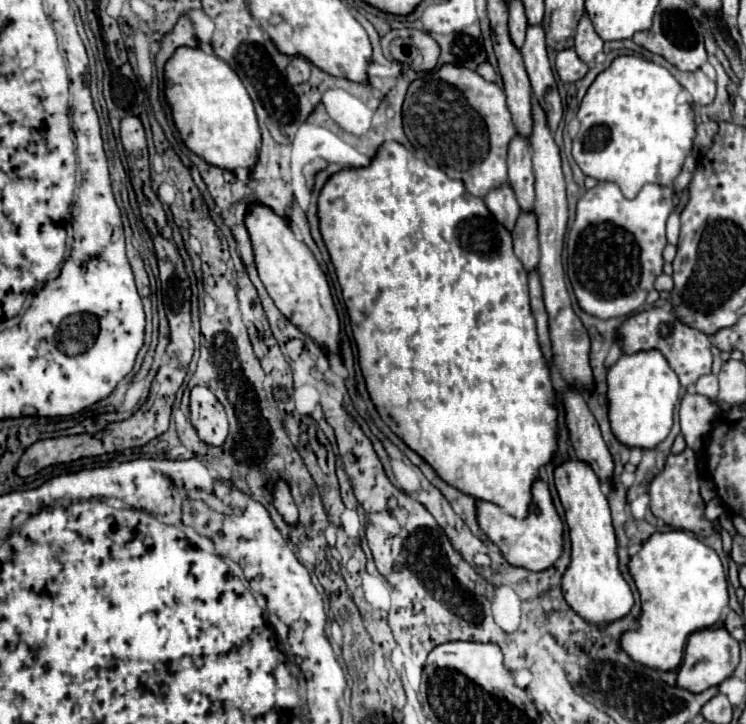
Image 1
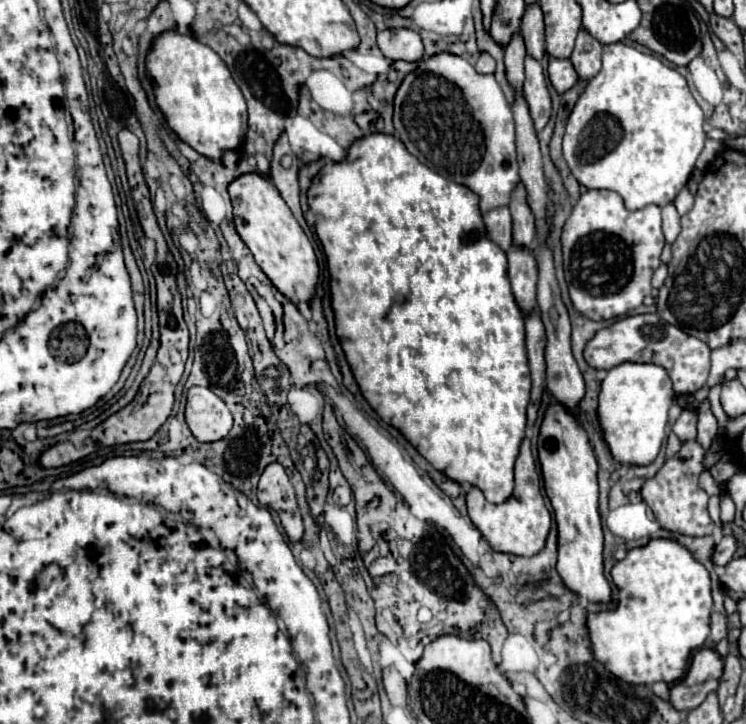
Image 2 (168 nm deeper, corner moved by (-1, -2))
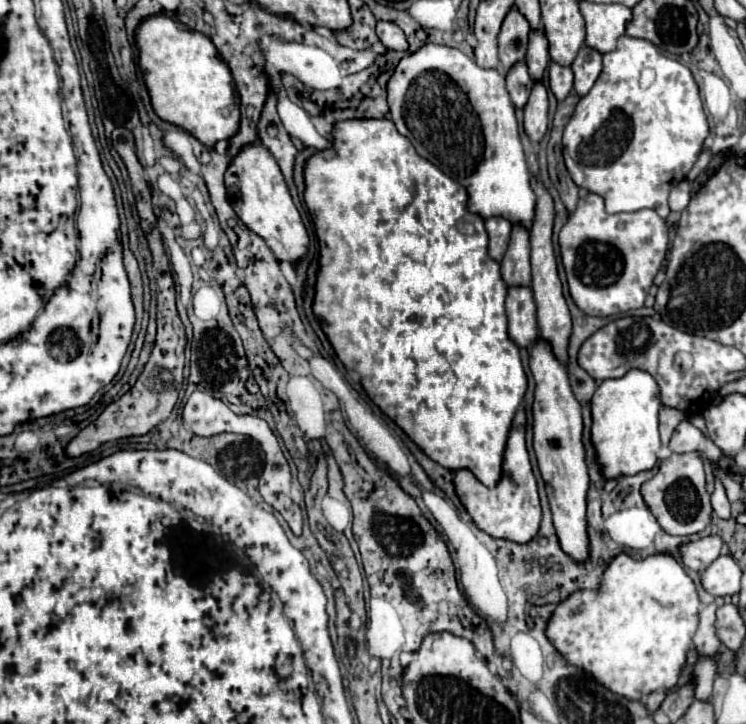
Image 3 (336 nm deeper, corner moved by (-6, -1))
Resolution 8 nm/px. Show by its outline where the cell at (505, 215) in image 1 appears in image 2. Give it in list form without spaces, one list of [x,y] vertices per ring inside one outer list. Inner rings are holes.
[[[497,207],[489,213],[485,213],[483,219],[485,219],[489,239],[493,239],[493,243],[497,243],[503,251],[507,251],[511,247],[511,213],[509,213],[509,207]]]

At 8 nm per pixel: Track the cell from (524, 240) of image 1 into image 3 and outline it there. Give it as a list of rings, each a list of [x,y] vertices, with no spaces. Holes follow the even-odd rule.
[[[510,286],[506,298],[506,314],[508,334],[520,348],[526,348],[530,342],[538,338],[538,318],[532,288]]]

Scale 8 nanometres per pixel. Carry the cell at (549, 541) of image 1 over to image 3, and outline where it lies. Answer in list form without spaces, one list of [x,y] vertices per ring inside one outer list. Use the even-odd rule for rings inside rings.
[[[520,410],[512,422],[506,454],[502,462],[502,480],[494,488],[486,488],[470,470],[454,472],[454,486],[460,502],[472,516],[474,524],[492,538],[504,538],[518,544],[528,544],[540,530],[542,508],[538,498],[536,476],[532,472],[530,456],[526,450],[526,414]]]

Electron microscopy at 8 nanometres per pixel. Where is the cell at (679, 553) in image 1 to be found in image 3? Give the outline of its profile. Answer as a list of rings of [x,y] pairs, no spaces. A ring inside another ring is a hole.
[[[660,552],[660,554],[654,554],[654,556],[648,556],[644,560],[634,560],[632,556],[628,554],[618,554],[606,568],[604,572],[604,582],[598,590],[578,590],[574,592],[570,598],[566,598],[564,602],[558,604],[548,628],[546,628],[546,634],[548,638],[552,640],[554,648],[574,666],[578,668],[584,668],[586,672],[594,674],[594,678],[598,678],[598,682],[610,686],[610,690],[614,690],[616,694],[622,694],[630,700],[640,700],[642,696],[648,696],[650,692],[656,692],[656,690],[668,690],[668,688],[674,688],[680,680],[680,674],[686,670],[686,658],[688,658],[688,652],[694,648],[692,644],[692,636],[696,634],[698,630],[698,624],[700,624],[700,598],[698,598],[698,592],[696,592],[696,584],[694,580],[686,574],[684,566],[670,554],[666,552]]]

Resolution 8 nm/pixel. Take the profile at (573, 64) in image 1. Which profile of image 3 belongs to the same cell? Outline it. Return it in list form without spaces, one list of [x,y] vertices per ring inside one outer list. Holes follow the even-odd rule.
[[[550,62],[548,78],[550,78],[550,90],[554,92],[558,102],[562,102],[574,88],[574,74],[570,66],[560,66],[556,62]]]

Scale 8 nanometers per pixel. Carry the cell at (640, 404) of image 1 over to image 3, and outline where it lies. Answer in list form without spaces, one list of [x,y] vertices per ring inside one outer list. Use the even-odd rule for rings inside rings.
[[[628,370],[622,378],[604,380],[598,386],[592,398],[592,442],[606,478],[632,476],[656,466],[660,450],[660,408],[660,386],[652,374],[644,370]]]

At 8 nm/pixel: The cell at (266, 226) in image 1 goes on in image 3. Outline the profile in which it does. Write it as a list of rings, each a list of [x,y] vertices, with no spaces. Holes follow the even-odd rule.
[[[262,144],[246,146],[246,150],[242,150],[242,154],[238,154],[230,162],[226,172],[226,188],[238,218],[246,224],[248,230],[258,234],[266,242],[278,262],[282,260],[294,266],[306,258],[310,246],[308,232],[292,202],[284,176],[274,162],[274,156]]]

